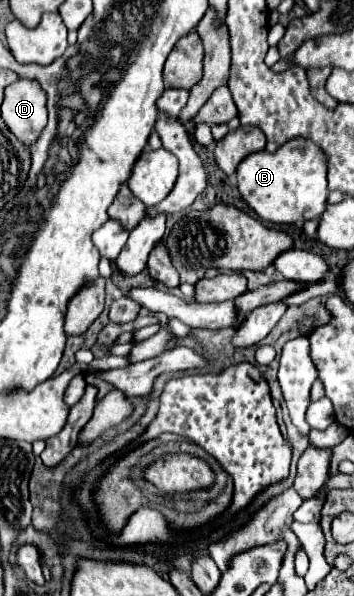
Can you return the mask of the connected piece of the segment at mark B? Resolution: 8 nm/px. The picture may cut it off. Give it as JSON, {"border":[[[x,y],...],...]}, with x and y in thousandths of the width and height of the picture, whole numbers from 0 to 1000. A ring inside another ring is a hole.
{"border":[[[850,230],[811,237],[777,257],[709,257],[709,263],[698,263],[686,277],[675,277],[664,297],[675,324],[698,337],[698,344],[743,371],[766,374],[822,378],[833,371],[901,367],[929,327],[918,260],[890,240]]]}

